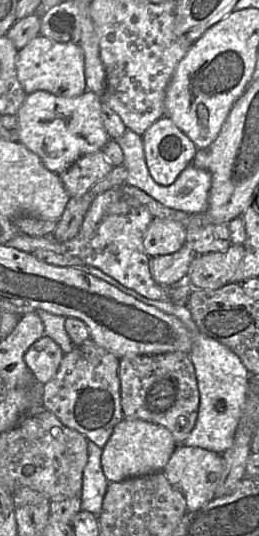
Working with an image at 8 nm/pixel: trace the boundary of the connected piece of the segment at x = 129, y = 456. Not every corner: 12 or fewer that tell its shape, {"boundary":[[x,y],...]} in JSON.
{"boundary":[[124,417],[103,448],[111,483],[161,472],[162,425]]}

